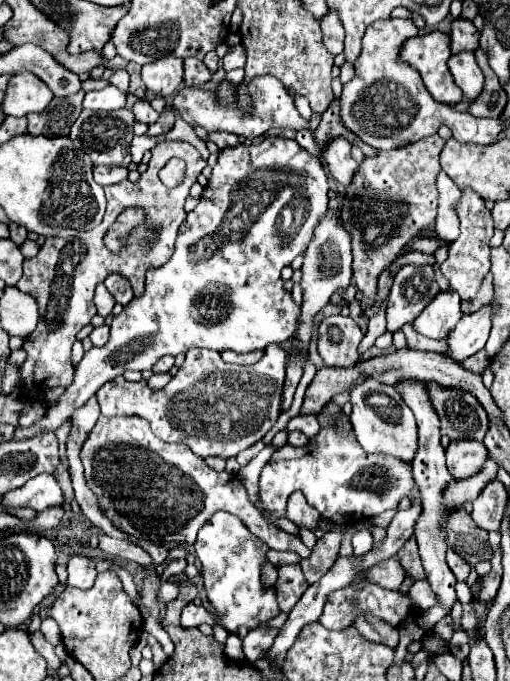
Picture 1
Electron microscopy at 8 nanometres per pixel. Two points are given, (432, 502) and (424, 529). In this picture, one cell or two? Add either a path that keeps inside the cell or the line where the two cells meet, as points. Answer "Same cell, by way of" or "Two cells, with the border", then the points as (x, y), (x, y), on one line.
Same cell, by way of (432, 516)

